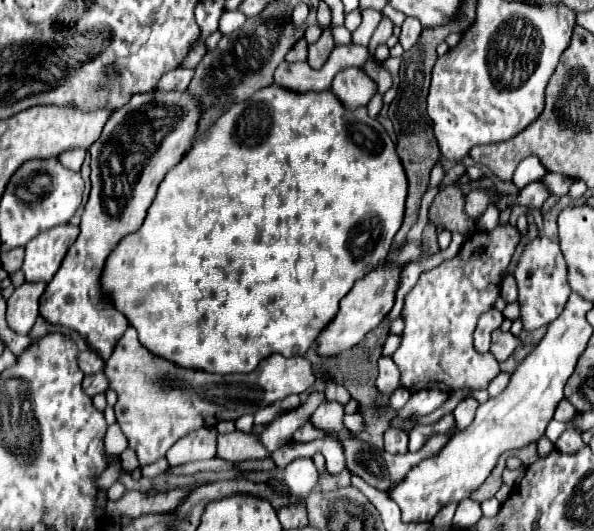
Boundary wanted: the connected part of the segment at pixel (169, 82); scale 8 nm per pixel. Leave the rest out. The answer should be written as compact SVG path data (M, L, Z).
M177 68L177 70L171 70L171 72L163 74L157 88L161 88L161 90L185 90L189 86L191 78L193 78L193 70Z

